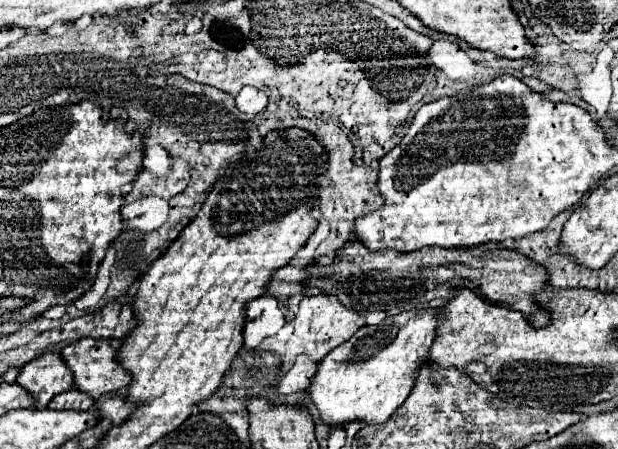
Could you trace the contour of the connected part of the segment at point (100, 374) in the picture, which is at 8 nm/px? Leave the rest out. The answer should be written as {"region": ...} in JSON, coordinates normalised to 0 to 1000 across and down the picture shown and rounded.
{"region":[[[128,755],[115,768],[108,768],[99,791],[105,800],[105,808],[112,813],[112,822],[121,835],[121,862],[131,866],[134,875],[147,880],[150,889],[160,889],[167,875],[180,875],[180,871],[193,871],[196,862],[206,862],[212,853],[212,835],[202,831],[202,822],[196,817],[189,786],[196,773],[196,755]]]}

